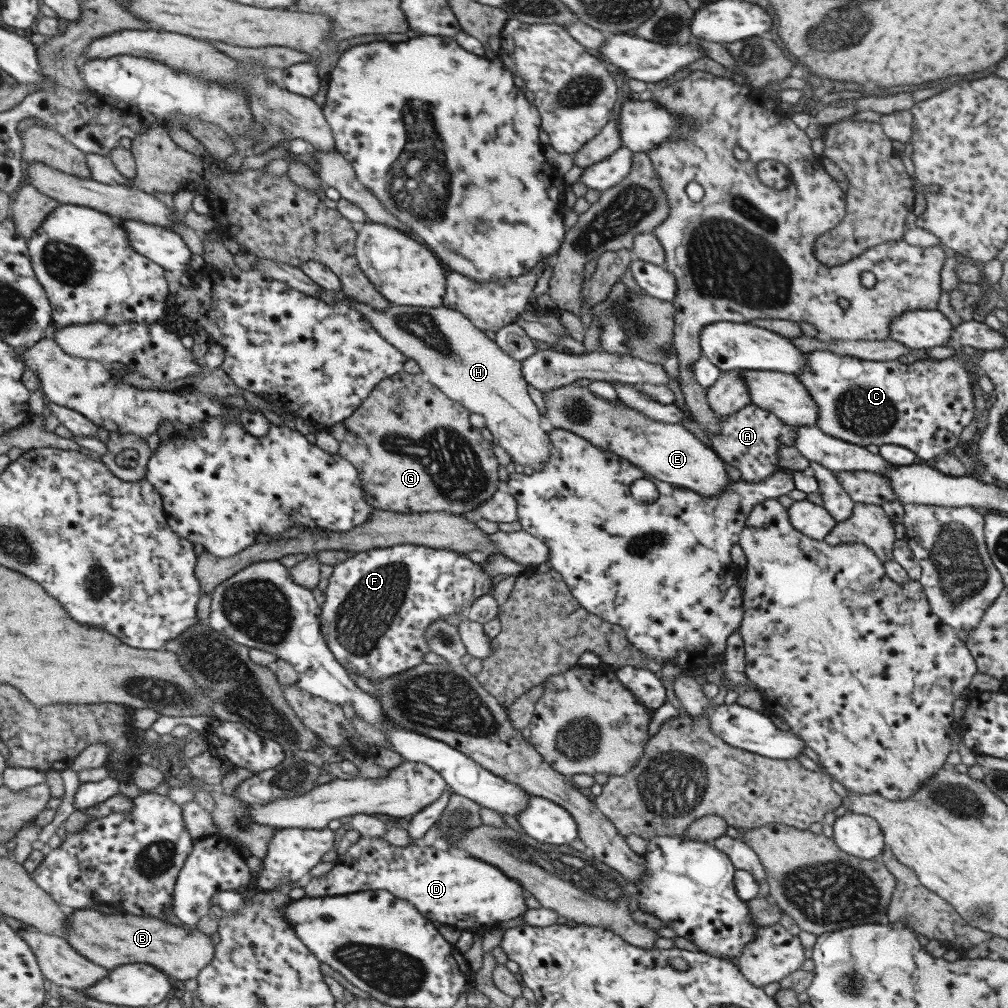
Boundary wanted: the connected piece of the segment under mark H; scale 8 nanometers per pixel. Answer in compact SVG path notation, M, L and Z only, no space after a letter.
M343 290L332 292L335 300L347 300L347 304L359 310L364 319L370 321L370 325L376 332L397 348L407 359L415 360L426 379L437 386L446 396L462 404L471 413L481 414L486 419L485 426L493 434L493 443L502 446L511 456L515 464L530 466L536 472L542 470L551 458L549 447L549 434L540 426L540 412L538 406L526 391L527 382L521 371L521 361L508 356L497 344L490 340L485 333L460 311L446 308L444 305L438 308L398 306L390 303L383 311L351 299Z

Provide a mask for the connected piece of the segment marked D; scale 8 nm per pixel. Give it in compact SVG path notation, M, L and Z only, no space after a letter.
M361 836L348 849L344 857L336 862L325 875L307 878L303 884L306 897L324 897L352 894L360 891L388 892L396 898L407 900L422 913L429 921L438 920L442 924L456 924L456 922L474 922L478 926L497 924L512 920L524 914L530 904L522 897L523 888L513 878L508 878L496 866L484 862L476 857L453 856L448 851L438 848L414 844L400 848L380 837Z

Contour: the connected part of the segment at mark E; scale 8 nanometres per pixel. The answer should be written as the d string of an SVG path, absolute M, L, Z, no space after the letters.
M577 382L546 391L543 400L545 416L553 428L569 430L604 452L621 456L662 482L677 484L707 497L718 496L732 483L723 459L682 424L652 420L622 401L614 402L596 396L588 387Z

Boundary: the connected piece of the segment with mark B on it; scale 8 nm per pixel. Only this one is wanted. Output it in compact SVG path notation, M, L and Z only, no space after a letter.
M89 908L70 910L67 933L69 937L66 940L72 945L72 948L76 949L76 952L109 971L123 964L144 963L159 968L174 980L185 981L190 978L198 978L201 970L212 962L215 955L215 945L212 943L210 935L198 930L190 931L186 927L174 925L170 921L156 917L133 915L126 912L124 914L106 914Z

